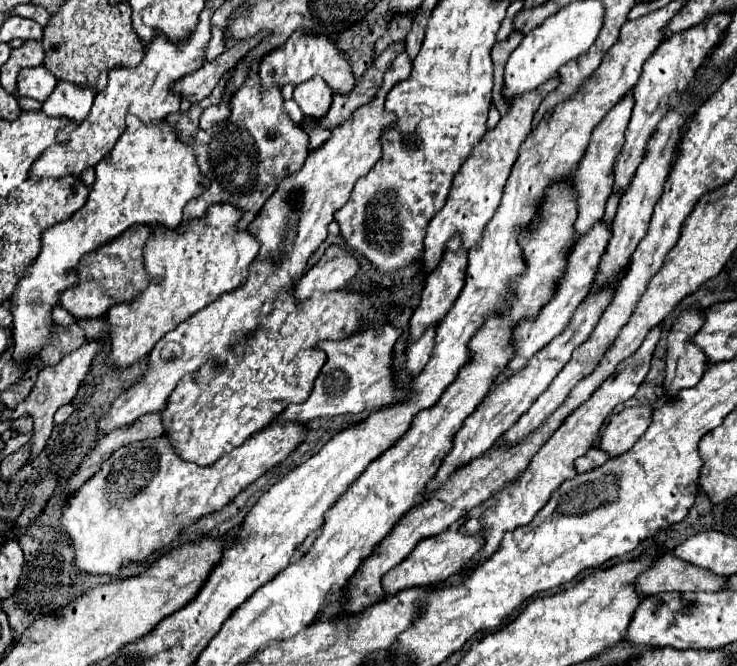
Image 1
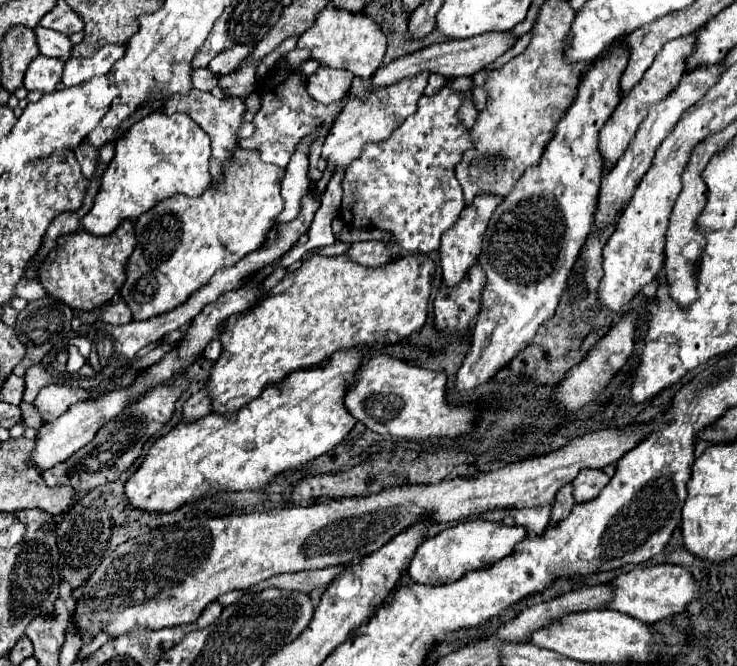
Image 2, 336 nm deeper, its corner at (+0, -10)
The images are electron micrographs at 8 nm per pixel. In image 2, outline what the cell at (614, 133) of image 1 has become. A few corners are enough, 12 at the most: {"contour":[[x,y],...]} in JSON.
{"contour":[[697,36],[675,38],[601,128],[607,164],[685,72]]}

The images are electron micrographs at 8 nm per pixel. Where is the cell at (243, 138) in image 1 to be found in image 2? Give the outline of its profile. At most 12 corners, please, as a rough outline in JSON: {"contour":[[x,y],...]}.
{"contour":[[191,90],[173,94],[165,112],[189,114],[211,138],[209,170],[237,144],[245,102]]}

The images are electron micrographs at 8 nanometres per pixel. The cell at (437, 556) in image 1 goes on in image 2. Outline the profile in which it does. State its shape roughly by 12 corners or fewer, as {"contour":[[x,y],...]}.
{"contour":[[469,520],[427,538],[409,576],[441,586],[513,554],[523,526]]}

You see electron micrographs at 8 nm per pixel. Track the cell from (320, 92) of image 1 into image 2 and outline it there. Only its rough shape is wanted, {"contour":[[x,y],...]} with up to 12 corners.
{"contour":[[325,66],[307,92],[331,104],[347,96],[353,74]]}

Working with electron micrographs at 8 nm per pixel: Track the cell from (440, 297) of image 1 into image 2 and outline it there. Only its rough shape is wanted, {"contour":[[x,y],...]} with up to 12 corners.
{"contour":[[479,194],[441,236],[445,286],[477,262],[503,198]]}

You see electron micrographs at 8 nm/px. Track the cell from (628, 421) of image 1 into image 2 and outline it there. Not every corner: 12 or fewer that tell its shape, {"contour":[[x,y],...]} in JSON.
{"contour":[[581,470],[571,482],[577,502],[599,496],[609,476],[603,470]]}

